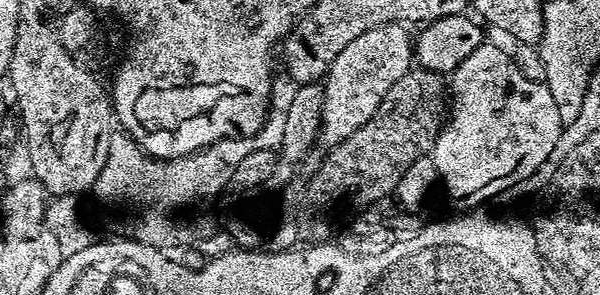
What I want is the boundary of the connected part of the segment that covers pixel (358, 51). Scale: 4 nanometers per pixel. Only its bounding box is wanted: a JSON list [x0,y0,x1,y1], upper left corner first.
[319,24,414,149]

